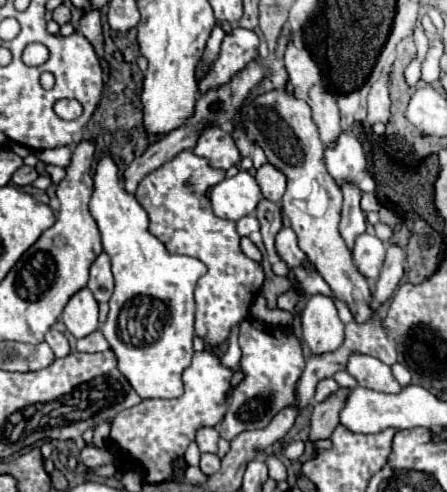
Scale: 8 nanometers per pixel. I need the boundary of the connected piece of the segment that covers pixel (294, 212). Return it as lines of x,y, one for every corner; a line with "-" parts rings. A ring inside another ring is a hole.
267,91
245,103
243,129
251,137
251,141
265,151
267,161
275,169
281,169
281,173
285,173
287,177
287,191
283,195
281,207
283,213
289,217
293,231
297,233
299,247
317,267
317,273
327,281
333,293
349,305
355,321
367,321
373,315
369,309
371,291
365,277
355,267
343,237
339,235
343,193
325,169
325,145
319,139
317,125
313,125
309,105
289,95
287,91

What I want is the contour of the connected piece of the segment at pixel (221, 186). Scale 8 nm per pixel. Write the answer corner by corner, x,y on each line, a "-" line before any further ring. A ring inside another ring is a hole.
239,171
237,175
227,177
221,183
217,183
211,189
209,199
213,205
213,213
217,217
237,221
255,211
259,203
259,195
261,191
253,175
247,171

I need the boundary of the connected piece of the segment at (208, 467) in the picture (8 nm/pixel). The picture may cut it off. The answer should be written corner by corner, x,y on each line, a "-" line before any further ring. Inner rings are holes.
203,453
201,455
201,471
205,475
213,475
219,471
219,457
211,455
211,453

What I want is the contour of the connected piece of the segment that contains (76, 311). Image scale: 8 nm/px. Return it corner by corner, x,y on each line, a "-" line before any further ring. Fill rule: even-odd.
85,287
69,299
61,319
63,319
65,327
69,329
69,333
75,339
81,339
81,337
87,337
99,329
97,315
99,315
97,301
95,301
93,293

